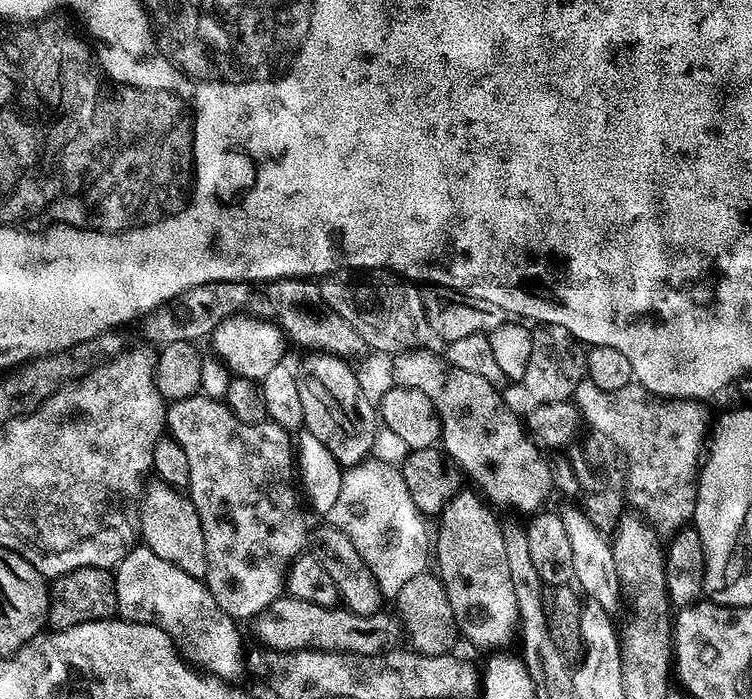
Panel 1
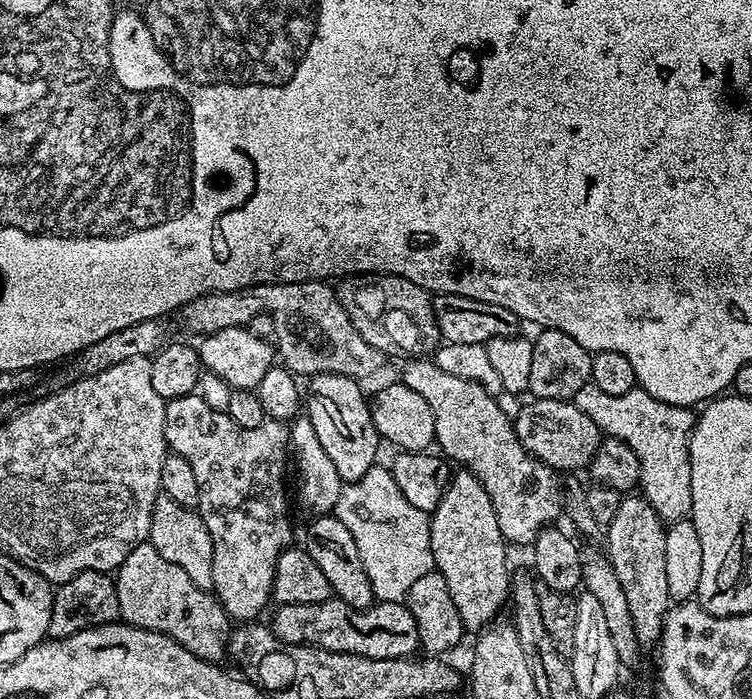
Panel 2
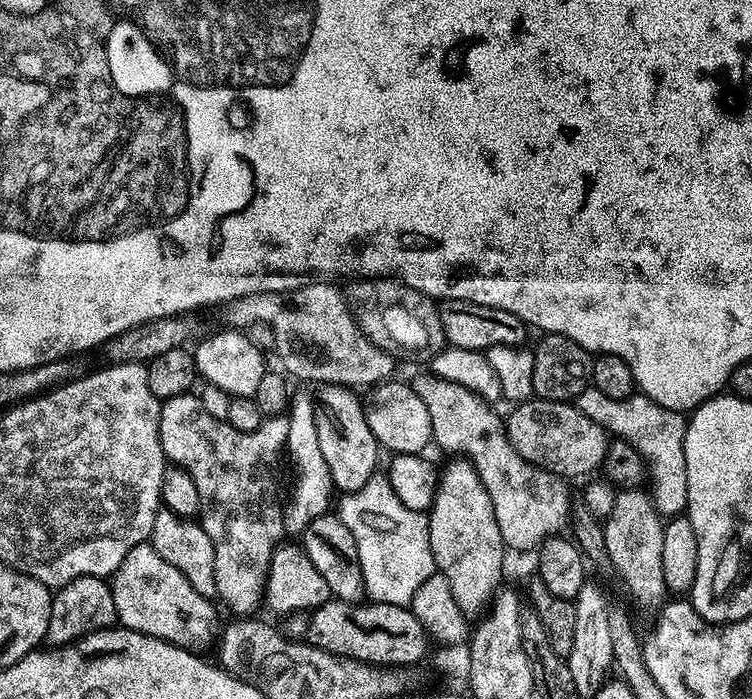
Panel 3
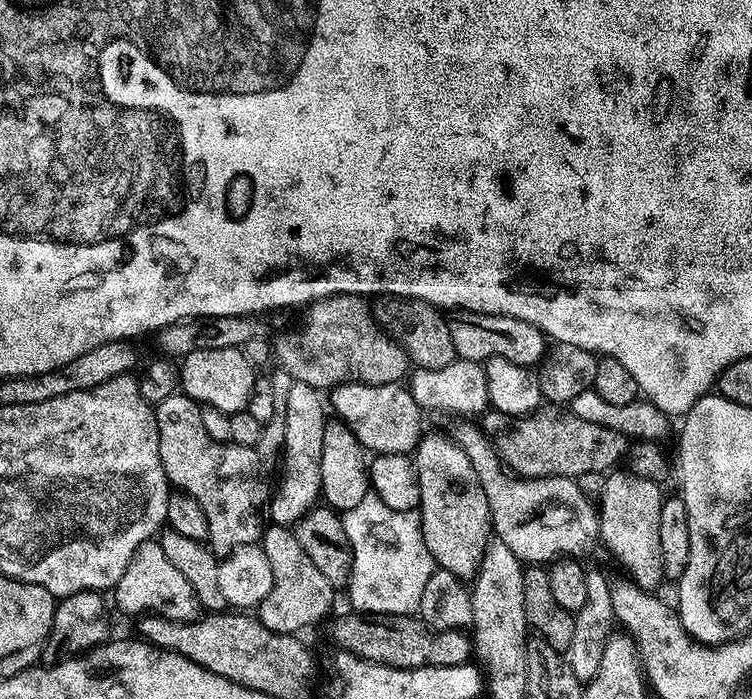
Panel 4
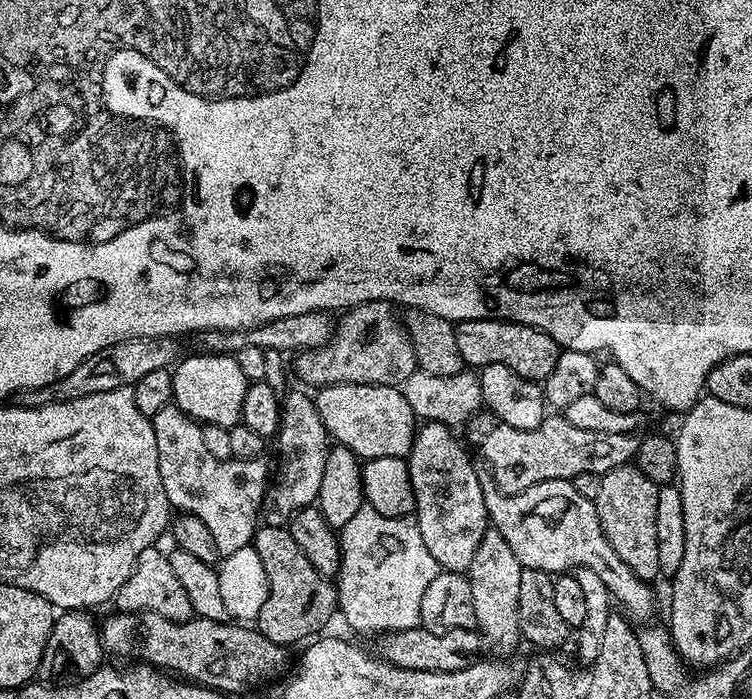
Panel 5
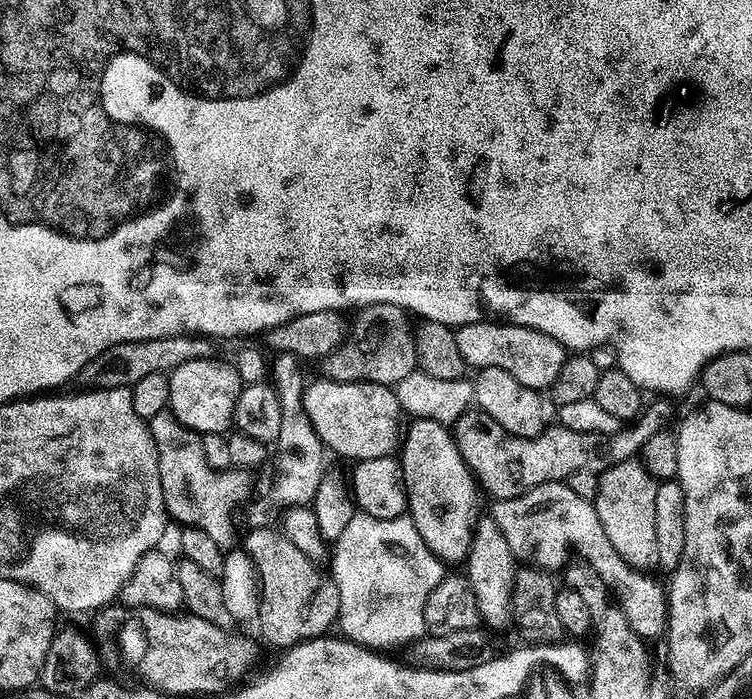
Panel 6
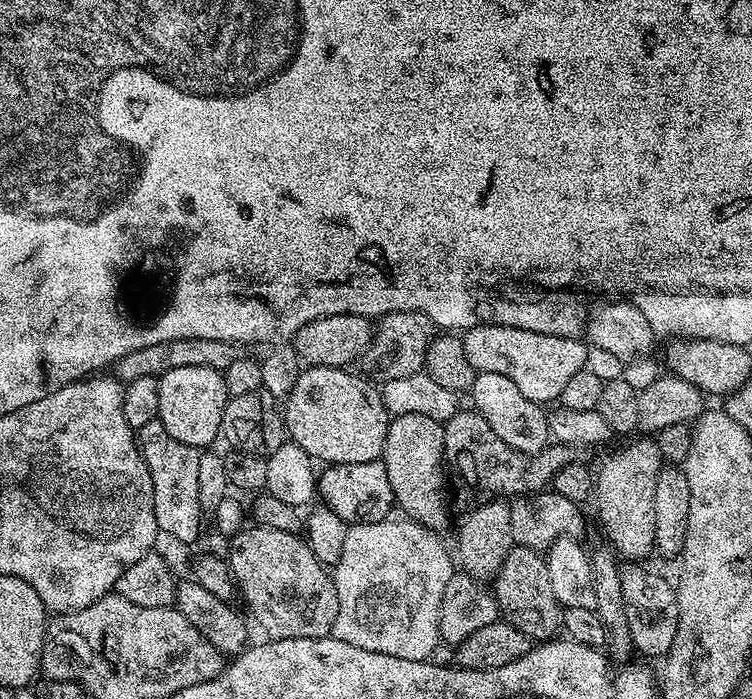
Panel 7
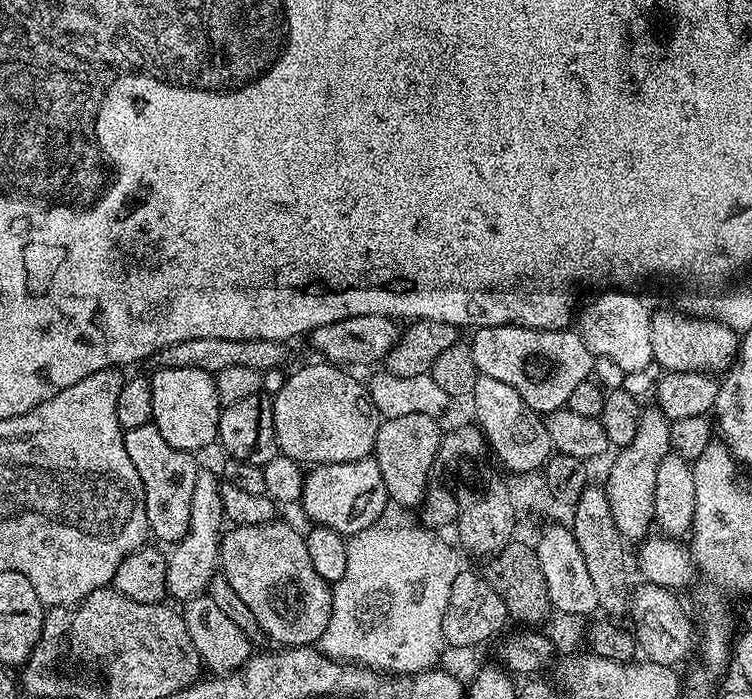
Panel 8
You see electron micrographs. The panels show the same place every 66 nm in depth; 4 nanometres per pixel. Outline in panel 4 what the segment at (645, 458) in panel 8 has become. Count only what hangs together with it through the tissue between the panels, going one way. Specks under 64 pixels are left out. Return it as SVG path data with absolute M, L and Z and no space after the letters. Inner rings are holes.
M612 470L604 477L604 489L600 495L599 539L604 540L612 556L621 564L628 579L639 588L656 590L665 583L662 570L662 545L658 539L658 518L662 518L662 506L666 499L661 485L646 482L646 478L631 476L627 470Z

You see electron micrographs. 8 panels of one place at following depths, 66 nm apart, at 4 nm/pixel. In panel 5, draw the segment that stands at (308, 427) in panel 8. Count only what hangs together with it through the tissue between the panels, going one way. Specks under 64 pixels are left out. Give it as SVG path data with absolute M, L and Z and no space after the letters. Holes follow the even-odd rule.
M330 384L321 387L317 392L320 392L314 396L317 412L327 435L337 445L349 448L361 461L387 456L407 457L416 436L418 417L410 410L410 402L406 402L399 387L390 384Z

